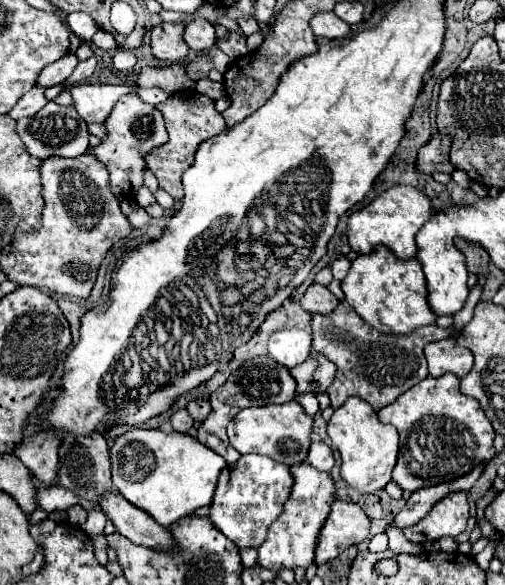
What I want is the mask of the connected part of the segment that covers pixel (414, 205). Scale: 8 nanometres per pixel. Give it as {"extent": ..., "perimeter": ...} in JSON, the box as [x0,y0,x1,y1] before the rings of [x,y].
{"extent":[344,185,432,259],"perimeter":[[[398,185],[398,187],[384,191],[380,197],[376,197],[364,209],[354,211],[348,219],[348,227],[346,227],[344,235],[348,239],[350,249],[358,255],[370,253],[376,245],[386,245],[400,259],[412,259],[416,255],[414,235],[430,217],[432,217],[432,207],[428,203],[428,197],[414,187],[400,187]]]}

